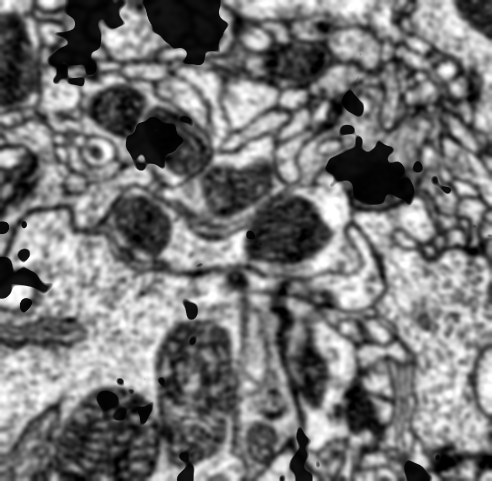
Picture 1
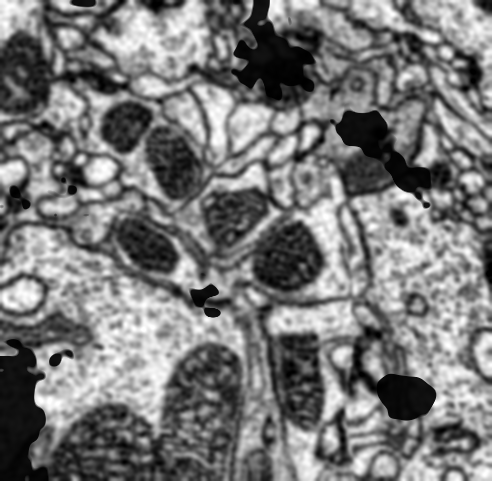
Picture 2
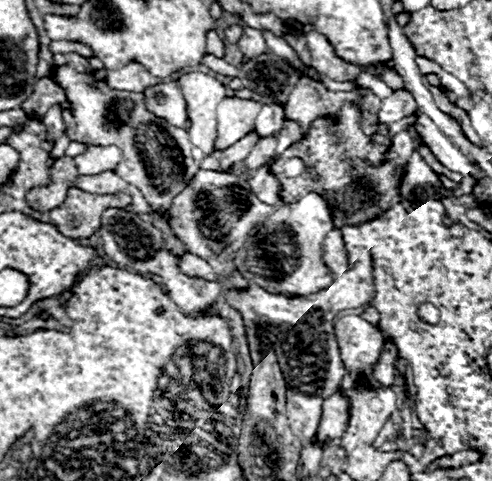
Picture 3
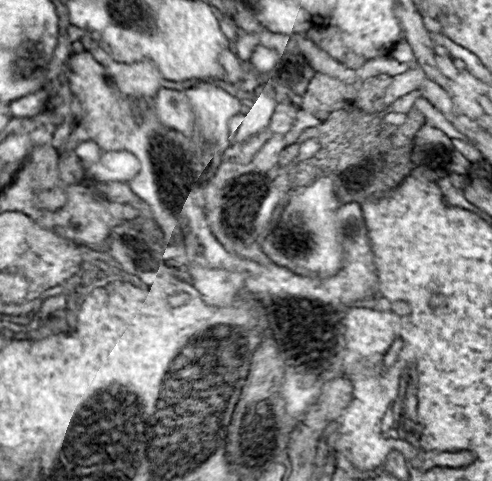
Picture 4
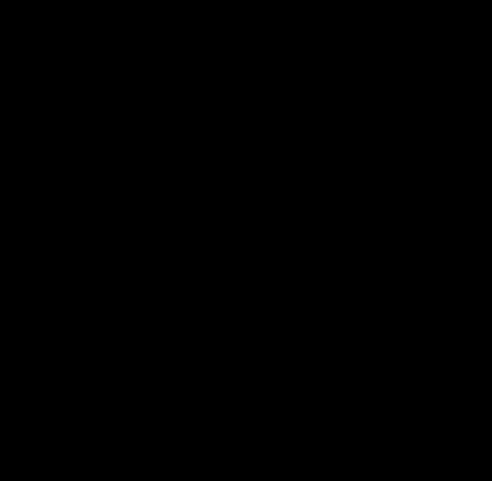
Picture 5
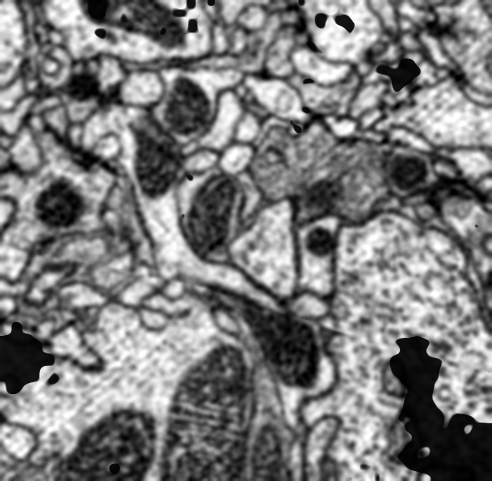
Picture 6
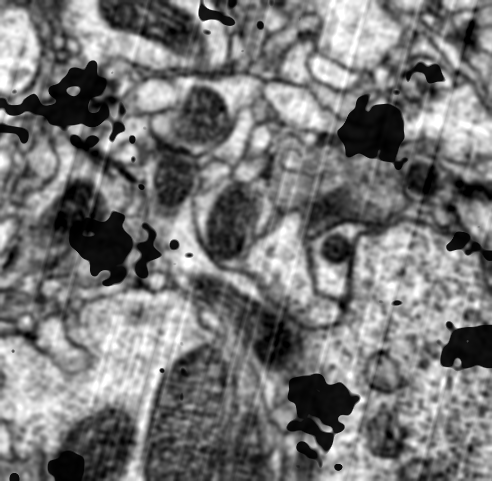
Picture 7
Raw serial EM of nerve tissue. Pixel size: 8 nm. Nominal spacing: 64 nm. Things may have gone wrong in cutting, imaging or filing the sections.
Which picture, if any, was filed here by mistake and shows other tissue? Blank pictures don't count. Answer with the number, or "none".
none

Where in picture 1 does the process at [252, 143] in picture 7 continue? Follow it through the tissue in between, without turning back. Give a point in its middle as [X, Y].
[292, 100]

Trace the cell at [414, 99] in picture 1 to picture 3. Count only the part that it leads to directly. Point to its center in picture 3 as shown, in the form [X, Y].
[403, 104]

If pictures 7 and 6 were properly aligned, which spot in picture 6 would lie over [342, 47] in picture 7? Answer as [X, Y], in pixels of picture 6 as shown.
[325, 40]

